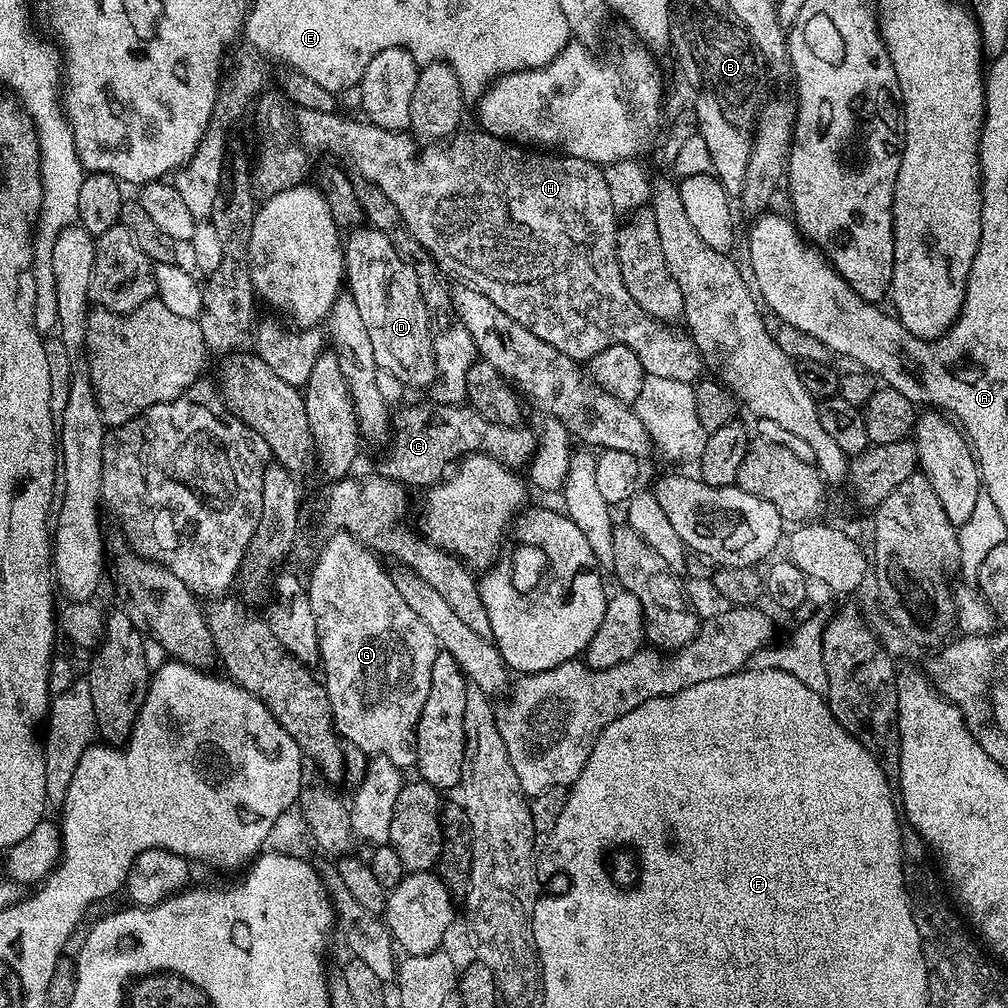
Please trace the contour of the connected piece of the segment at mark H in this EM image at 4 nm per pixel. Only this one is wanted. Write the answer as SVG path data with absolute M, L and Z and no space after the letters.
M299 109L295 113L294 124L299 132L300 143L313 153L329 152L330 155L337 156L337 158L332 158L351 169L359 179L369 180L371 184L378 186L378 190L382 190L382 194L386 194L386 198L390 198L390 202L394 202L398 214L402 214L404 225L408 228L408 235L427 250L429 256L445 275L450 276L450 273L453 273L460 280L459 283L467 288L472 288L479 295L490 298L490 302L494 302L494 306L498 306L498 310L502 310L502 314L510 314L510 318L514 318L514 322L522 322L522 326L526 326L526 330L530 330L530 334L538 334L538 338L542 338L542 342L550 342L550 346L554 346L554 350L562 350L562 354L566 354L572 360L587 362L593 360L598 354L602 354L602 350L606 350L610 346L626 346L630 350L634 350L634 354L638 354L638 362L642 362L645 373L649 376L670 378L687 384L701 379L700 371L703 370L705 361L702 359L699 349L696 348L696 343L692 340L691 335L684 330L679 332L676 326L671 323L655 320L650 314L646 314L646 310L642 310L642 306L638 306L638 302L634 302L634 298L630 298L630 290L626 290L626 282L622 282L622 274L616 257L618 209L610 198L608 178L601 165L592 164L589 160L573 156L545 154L540 150L529 150L527 147L500 140L483 130L476 130L476 133L460 130L447 142L428 142L421 146L408 132L382 130L382 126L373 124L367 119L351 120L348 116L340 115L339 111L322 113L320 110Z

